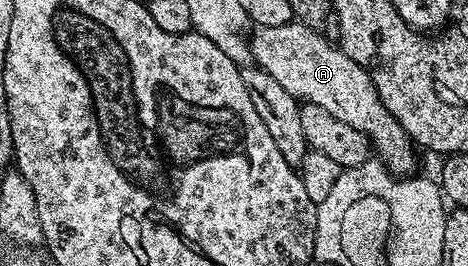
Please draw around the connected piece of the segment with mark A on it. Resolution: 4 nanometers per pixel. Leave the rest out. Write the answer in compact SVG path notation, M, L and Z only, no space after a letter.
M298 21L272 27L256 26L249 35L254 66L269 73L298 101L321 105L321 109L325 109L325 113L333 113L337 121L345 121L345 125L361 129L361 133L365 133L371 142L374 154L392 175L410 176L414 172L411 170L415 167L416 148L405 129L401 129L389 109L385 109L371 80L370 71L357 65L338 46L333 45L332 40L330 43L319 34L323 33Z

